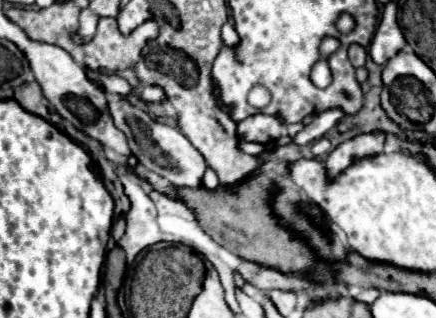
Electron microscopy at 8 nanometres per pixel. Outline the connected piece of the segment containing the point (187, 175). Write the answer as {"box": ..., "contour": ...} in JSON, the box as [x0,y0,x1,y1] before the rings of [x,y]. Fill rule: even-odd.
{"box":[107,96,207,188],"contour":[[[109,96],[107,100],[109,100],[109,112],[115,120],[115,126],[121,128],[123,134],[127,136],[129,148],[131,148],[133,156],[139,160],[139,164],[143,164],[151,172],[157,172],[159,176],[167,178],[171,184],[181,186],[181,188],[183,186],[199,188],[203,184],[203,174],[207,170],[207,162],[199,154],[199,150],[177,128],[151,120],[147,112],[143,112],[141,108],[135,108],[125,98]]]}

